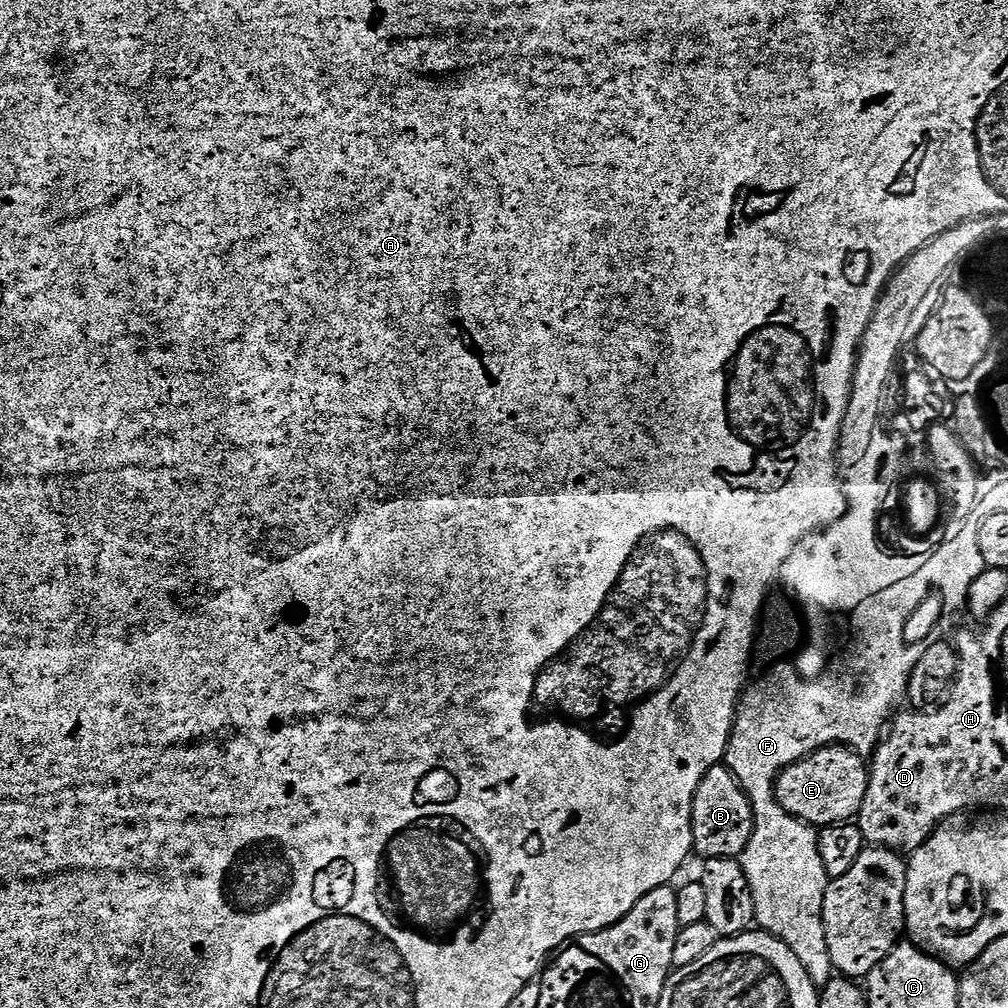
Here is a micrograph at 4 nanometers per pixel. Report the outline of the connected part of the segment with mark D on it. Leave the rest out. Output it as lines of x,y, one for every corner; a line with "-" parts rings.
885,735
881,739
880,743
882,750
875,750
878,753
878,758
870,758
870,771
868,773
868,789
865,792
864,801
861,804
860,811
858,813
858,823
865,841
869,845
879,846
882,848
891,848
893,850
911,850
913,848
919,848
928,840
928,836
932,833
932,829
942,821
947,820
949,816
955,816
956,813
956,738
940,738
940,742
932,742
932,744
926,744
926,746
918,746
920,750
924,752
906,752
904,750
904,756
902,756
902,748
888,748
892,744
892,739
888,735

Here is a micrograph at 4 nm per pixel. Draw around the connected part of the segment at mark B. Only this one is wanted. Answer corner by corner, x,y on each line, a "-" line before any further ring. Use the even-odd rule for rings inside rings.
726,766
711,768
692,794
692,850
704,860
739,857
752,837
752,807

